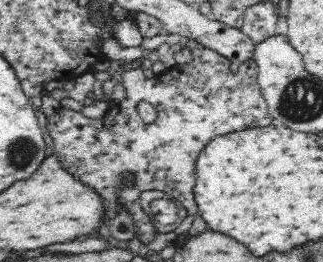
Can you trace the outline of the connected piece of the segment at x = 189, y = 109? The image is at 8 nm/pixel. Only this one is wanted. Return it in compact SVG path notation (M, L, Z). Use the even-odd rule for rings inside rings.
M195 38L183 41L182 45L193 53L190 63L174 65L169 71L160 72L152 79L145 78L140 68L124 71L122 80L127 97L121 102L114 101L104 116L88 119L82 116L81 112L61 107L52 117L46 118L46 131L52 138L53 151L62 162L62 166L70 173L78 175L90 187L94 187L106 199L110 217L114 217L114 207L116 207L114 199L116 199L116 203L122 204L134 218L136 236L146 244L153 238L139 202L139 197L144 191L156 189L156 191L164 191L164 193L172 195L175 201L187 211L187 216L177 227L176 233L180 237L188 235L192 221L198 215L198 207L196 207L196 199L194 199L194 185L196 185L194 163L196 163L196 157L200 155L200 151L218 135L275 123L270 115L266 98L262 95L257 80L258 66L253 58L241 63L238 72L234 74L230 71L228 58L202 45ZM138 101L148 101L156 109L157 116L154 122L146 124L140 118L135 106ZM117 191L125 194L122 202L117 199Z

